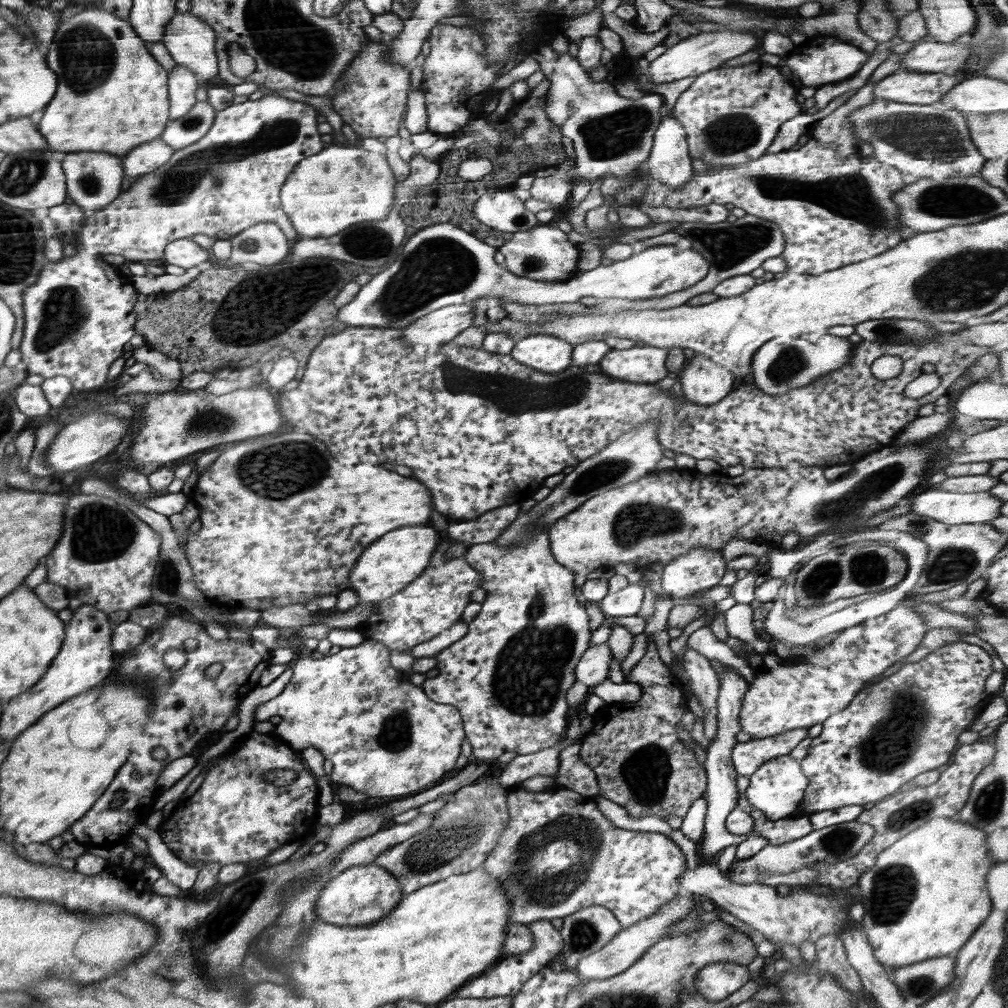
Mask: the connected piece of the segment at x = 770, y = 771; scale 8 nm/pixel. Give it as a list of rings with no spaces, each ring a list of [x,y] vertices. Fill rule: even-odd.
[[[790,756],[774,757],[770,758],[765,765],[760,766],[750,777],[745,796],[754,808],[763,813],[766,820],[774,822],[800,809],[802,797],[808,783],[808,778],[804,776],[799,768],[799,761]]]

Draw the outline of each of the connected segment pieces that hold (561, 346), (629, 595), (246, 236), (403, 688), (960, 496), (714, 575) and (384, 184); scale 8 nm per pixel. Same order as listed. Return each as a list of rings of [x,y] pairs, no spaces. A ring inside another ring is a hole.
[[[528,335],[518,341],[510,356],[520,364],[545,373],[557,373],[571,365],[573,346],[554,335]]]
[[[635,584],[618,592],[608,593],[600,602],[601,611],[607,618],[636,615],[642,606],[644,587]]]
[[[259,222],[230,238],[230,262],[258,262],[270,266],[288,256],[288,241],[275,222]]]
[[[366,638],[358,646],[341,647],[338,653],[320,656],[320,660],[314,660],[314,655],[300,658],[290,666],[293,672],[291,681],[278,696],[256,707],[254,722],[277,719],[277,733],[297,753],[310,746],[319,750],[326,760],[332,762],[334,782],[352,786],[370,796],[404,796],[426,790],[455,768],[465,739],[458,709],[434,702],[424,694],[420,685],[408,684],[406,672],[390,665],[390,650],[382,642]]]
[[[940,488],[917,492],[912,500],[912,512],[924,514],[936,521],[948,524],[987,523],[998,518],[1002,500],[994,498],[990,491],[976,493],[954,493]]]
[[[692,549],[664,567],[662,590],[672,597],[698,594],[718,585],[724,572],[721,551]]]
[[[360,143],[354,146],[336,144],[298,162],[294,172],[288,176],[286,184],[282,186],[279,199],[282,210],[288,214],[298,234],[308,238],[334,236],[340,230],[348,228],[350,224],[356,224],[362,220],[382,220],[392,207],[396,183],[396,178],[385,156],[364,150]]]

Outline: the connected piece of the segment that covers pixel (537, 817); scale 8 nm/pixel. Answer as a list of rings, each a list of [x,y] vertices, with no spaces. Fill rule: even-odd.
[[[517,787],[508,791],[506,798],[507,809],[509,810],[507,827],[502,831],[497,845],[494,847],[494,850],[490,852],[489,856],[486,857],[481,868],[485,872],[485,875],[495,874],[495,877],[498,877],[499,881],[502,883],[502,888],[505,890],[505,893],[511,902],[509,915],[512,923],[529,925],[530,923],[541,920],[565,918],[566,916],[570,916],[570,914],[578,912],[581,908],[599,904],[610,910],[624,929],[633,924],[638,924],[641,920],[652,916],[659,908],[661,908],[661,906],[674,900],[680,893],[681,876],[687,869],[686,857],[684,857],[682,849],[680,849],[680,847],[678,847],[678,845],[676,845],[676,843],[674,843],[674,841],[667,835],[658,832],[640,832],[618,828],[600,812],[598,807],[596,807],[594,796],[587,797],[586,795],[574,792],[574,790],[550,787],[544,791],[532,792]]]

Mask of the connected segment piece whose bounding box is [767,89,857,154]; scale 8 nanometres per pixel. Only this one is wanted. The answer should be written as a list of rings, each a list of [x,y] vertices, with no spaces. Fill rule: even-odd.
[[[852,89],[836,97],[830,101],[825,108],[818,110],[816,113],[809,114],[807,112],[800,112],[794,118],[783,122],[767,153],[777,154],[791,149],[801,140],[801,136],[810,134],[810,128],[816,121],[821,120],[832,113],[834,109],[843,105],[856,91],[857,89]]]

